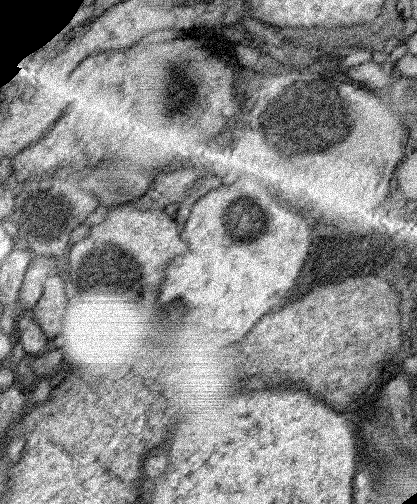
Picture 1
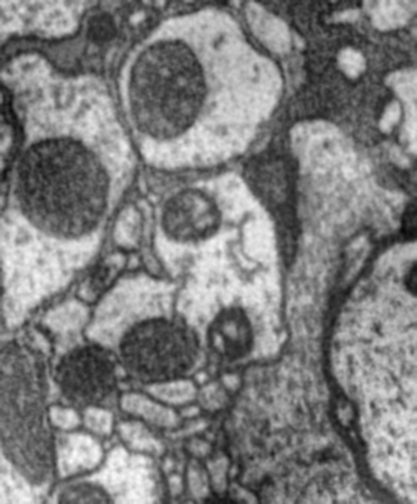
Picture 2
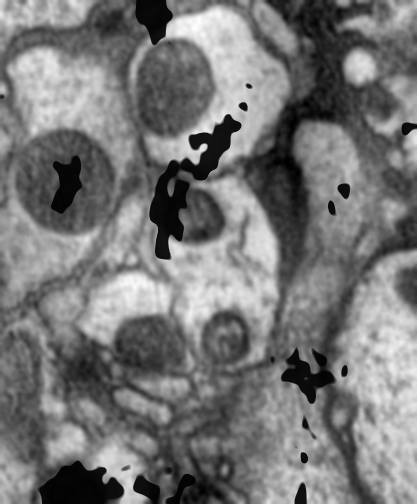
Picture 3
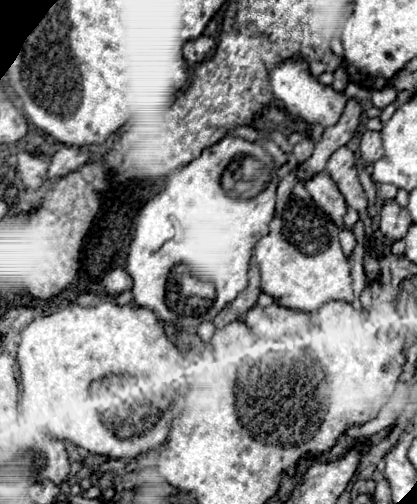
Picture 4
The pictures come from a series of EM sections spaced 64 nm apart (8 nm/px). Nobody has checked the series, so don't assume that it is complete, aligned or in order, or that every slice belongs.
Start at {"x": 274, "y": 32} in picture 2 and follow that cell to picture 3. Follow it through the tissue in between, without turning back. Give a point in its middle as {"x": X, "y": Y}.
{"x": 272, "y": 24}

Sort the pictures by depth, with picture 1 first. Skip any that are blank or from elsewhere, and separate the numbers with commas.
1, 2, 3, 4

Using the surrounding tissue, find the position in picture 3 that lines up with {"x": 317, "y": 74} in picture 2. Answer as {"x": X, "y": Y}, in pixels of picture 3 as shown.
{"x": 324, "y": 78}

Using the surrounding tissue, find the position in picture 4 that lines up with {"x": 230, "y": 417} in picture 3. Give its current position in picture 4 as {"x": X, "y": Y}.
{"x": 289, "y": 115}

